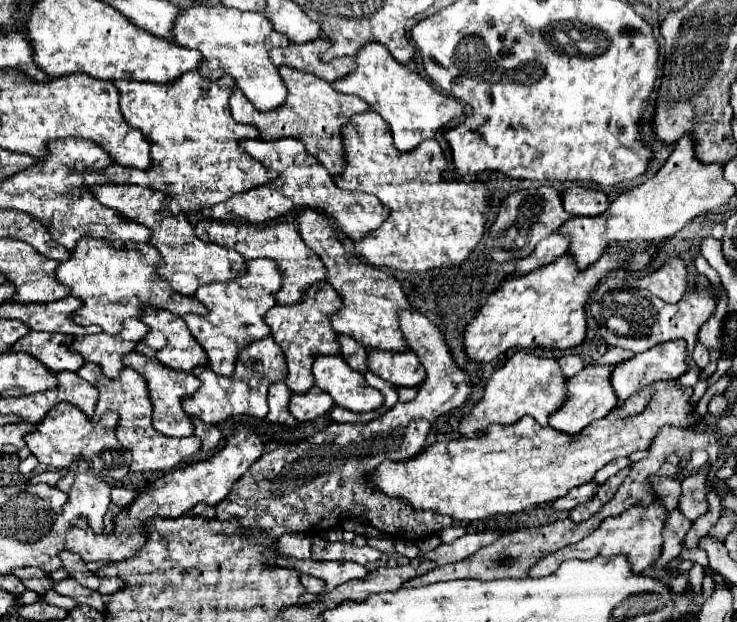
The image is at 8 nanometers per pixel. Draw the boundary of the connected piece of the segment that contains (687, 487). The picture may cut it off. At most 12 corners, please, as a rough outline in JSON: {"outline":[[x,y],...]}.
{"outline":[[710,467],[682,481],[680,509],[696,521],[708,513]]}

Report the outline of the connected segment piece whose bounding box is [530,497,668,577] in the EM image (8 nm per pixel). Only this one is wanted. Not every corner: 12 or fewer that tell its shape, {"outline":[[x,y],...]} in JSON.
{"outline":[[660,497],[604,519],[582,541],[530,569],[554,573],[566,559],[626,555],[642,573],[662,555],[668,509]]}

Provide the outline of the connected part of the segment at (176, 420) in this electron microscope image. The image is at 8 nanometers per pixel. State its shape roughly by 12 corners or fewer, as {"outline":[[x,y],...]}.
{"outline":[[136,351],[124,357],[148,381],[154,429],[194,433],[182,401],[200,387],[194,373],[172,371]]}

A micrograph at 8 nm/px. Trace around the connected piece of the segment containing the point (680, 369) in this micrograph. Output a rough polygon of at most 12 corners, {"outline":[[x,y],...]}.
{"outline":[[684,341],[660,343],[616,365],[620,401],[688,371]]}

